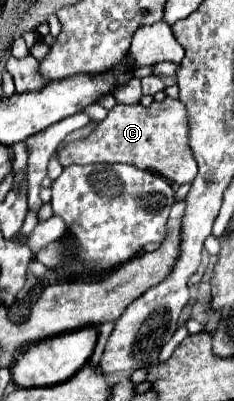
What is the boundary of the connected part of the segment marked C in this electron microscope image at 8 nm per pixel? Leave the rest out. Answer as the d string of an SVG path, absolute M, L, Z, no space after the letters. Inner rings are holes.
M166 97L160 103L154 101L150 107L144 107L140 103L138 105L122 105L122 103L118 103L116 107L112 107L108 111L106 119L96 123L94 131L88 137L66 143L64 147L60 147L56 151L56 155L58 155L58 161L60 161L62 167L68 167L72 163L78 163L78 165L86 165L86 163L128 163L128 165L134 165L138 169L156 171L174 185L192 183L192 179L196 177L196 161L194 161L192 151L188 147L186 111L184 111L184 105L178 99L170 99L170 97Z

